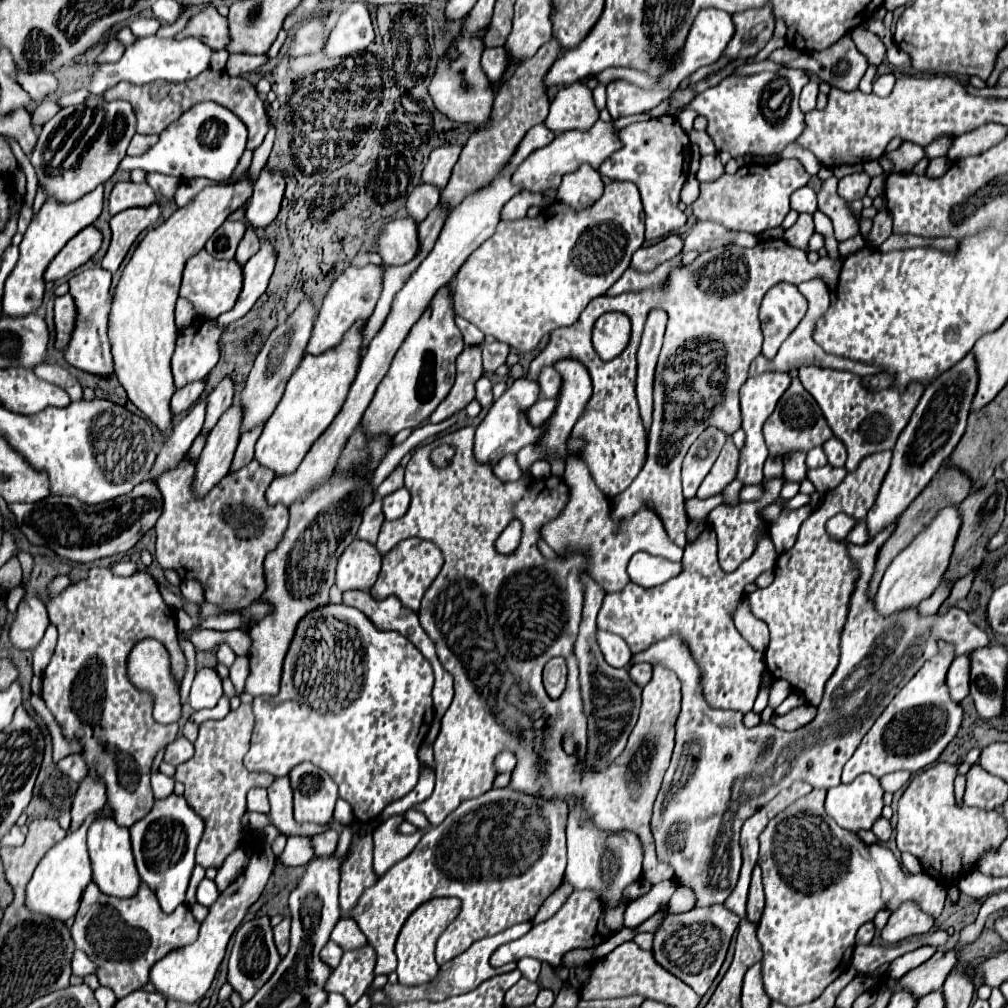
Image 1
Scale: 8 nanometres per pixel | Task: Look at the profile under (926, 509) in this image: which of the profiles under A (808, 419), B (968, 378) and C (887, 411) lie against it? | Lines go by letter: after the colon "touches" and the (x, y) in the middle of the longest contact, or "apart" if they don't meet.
A: apart
B: touches (920, 492)
C: apart

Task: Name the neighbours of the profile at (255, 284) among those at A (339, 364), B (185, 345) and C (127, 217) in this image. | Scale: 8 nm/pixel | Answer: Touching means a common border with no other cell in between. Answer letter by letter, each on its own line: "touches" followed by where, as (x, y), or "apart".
A: apart
B: touches (215, 325)
C: apart

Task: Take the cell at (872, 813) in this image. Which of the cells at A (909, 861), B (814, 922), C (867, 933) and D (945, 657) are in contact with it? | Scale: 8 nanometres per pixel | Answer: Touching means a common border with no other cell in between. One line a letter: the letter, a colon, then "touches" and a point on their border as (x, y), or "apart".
A: apart
B: touches (832, 817)
C: apart
D: touches (859, 775)

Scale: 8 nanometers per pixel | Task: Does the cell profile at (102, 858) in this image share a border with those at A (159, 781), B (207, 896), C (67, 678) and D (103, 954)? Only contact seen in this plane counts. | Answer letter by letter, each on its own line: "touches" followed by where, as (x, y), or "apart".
A: apart
B: apart
C: touches (117, 823)
D: touches (113, 895)

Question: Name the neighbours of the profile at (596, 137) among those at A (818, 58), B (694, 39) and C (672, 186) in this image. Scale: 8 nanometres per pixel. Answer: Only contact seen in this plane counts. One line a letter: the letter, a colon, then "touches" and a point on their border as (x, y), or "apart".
A: apart
B: apart
C: touches (613, 151)

